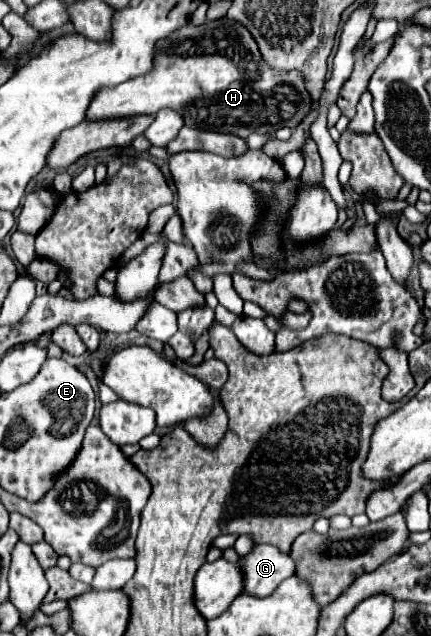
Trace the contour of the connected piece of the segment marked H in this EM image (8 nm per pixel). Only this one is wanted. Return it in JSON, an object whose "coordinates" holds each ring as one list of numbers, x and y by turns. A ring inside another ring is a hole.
{"coordinates":[[229,17,207,21,199,27,187,25,185,29,179,29,179,33,173,33,171,37,159,41,155,53,155,65,157,67,143,77,99,91,95,95,95,101,91,101,91,109,87,109,87,119,95,121,99,117,153,115,163,107,171,107,183,117,187,127,247,137,249,131,269,133,269,127,295,129,311,109,311,97,305,91,303,77,299,77,299,73,295,71,287,73,287,71,269,69,267,63,261,59,257,43,247,31,247,27,243,27,239,21,233,21]]}

